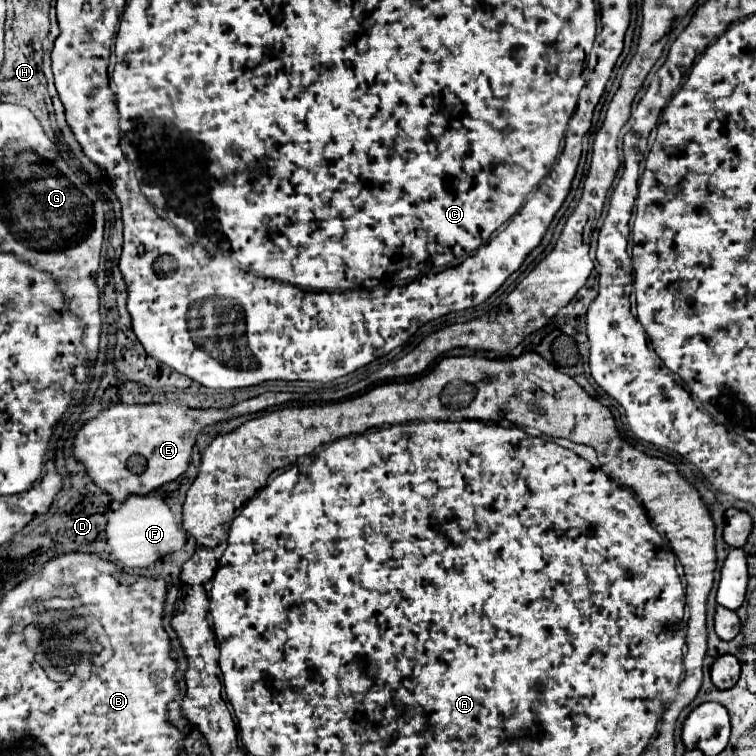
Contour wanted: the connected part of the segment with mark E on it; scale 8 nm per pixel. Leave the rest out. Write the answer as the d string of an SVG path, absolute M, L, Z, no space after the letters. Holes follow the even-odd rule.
M265 392L261 396L255 396L251 400L245 400L225 410L217 410L217 408L193 410L193 408L181 408L177 404L159 404L159 402L133 405L111 404L107 410L103 410L97 418L89 420L77 432L73 454L79 462L85 464L87 474L95 480L99 488L109 492L113 500L123 502L131 494L145 496L153 492L155 488L163 486L165 482L171 482L177 476L181 476L191 462L195 440L205 426L217 424L221 420L253 414L253 412L263 412L267 408L281 406L285 402L299 401L302 398L297 393ZM135 454L147 460L147 468L141 474L135 474L127 468L127 460Z

